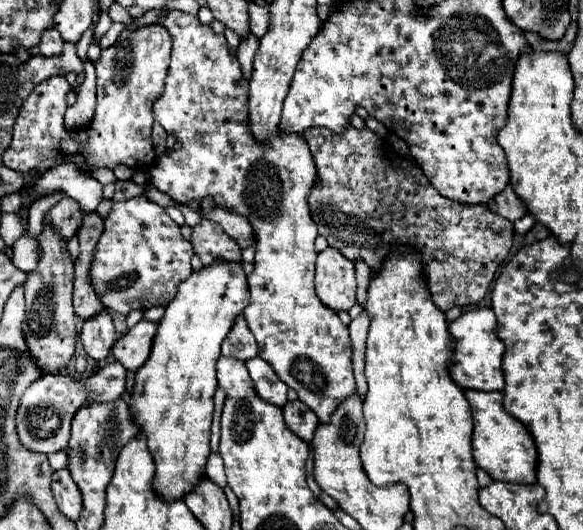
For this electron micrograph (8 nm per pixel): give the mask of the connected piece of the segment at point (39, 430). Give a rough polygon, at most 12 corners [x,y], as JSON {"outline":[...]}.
{"outline":[[127,369],[43,375],[21,397],[17,433],[39,453],[67,449],[75,411],[117,401]]}

